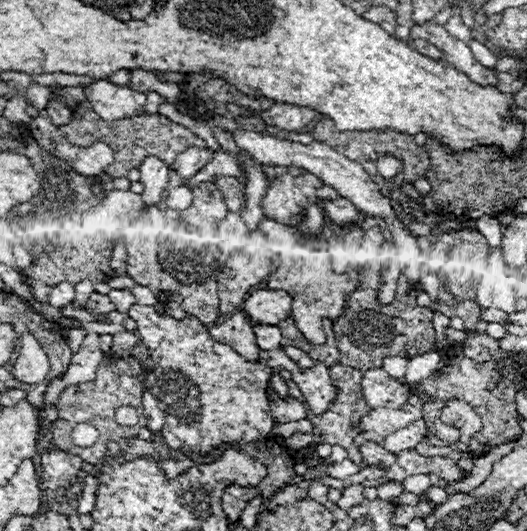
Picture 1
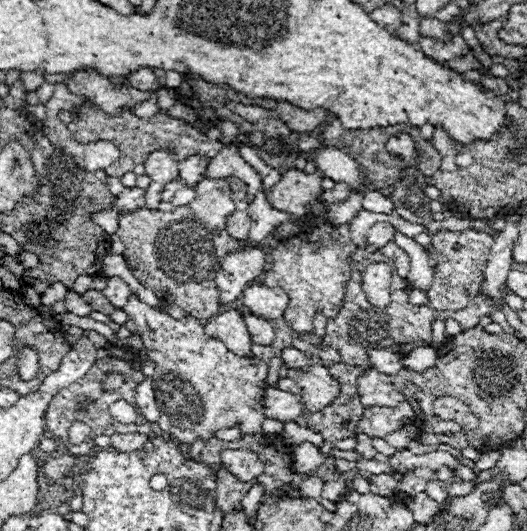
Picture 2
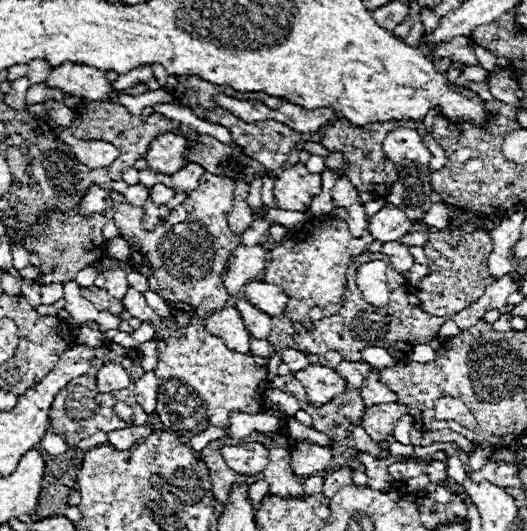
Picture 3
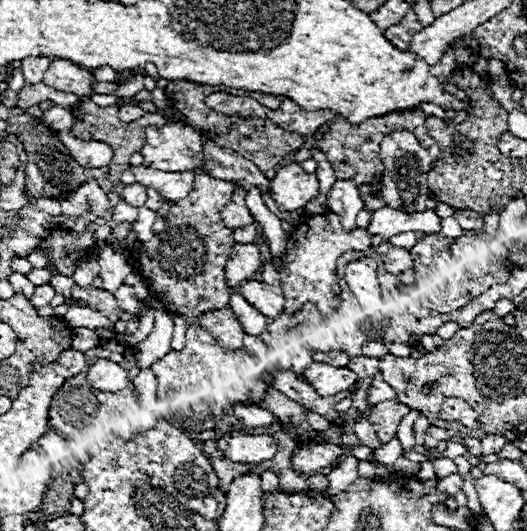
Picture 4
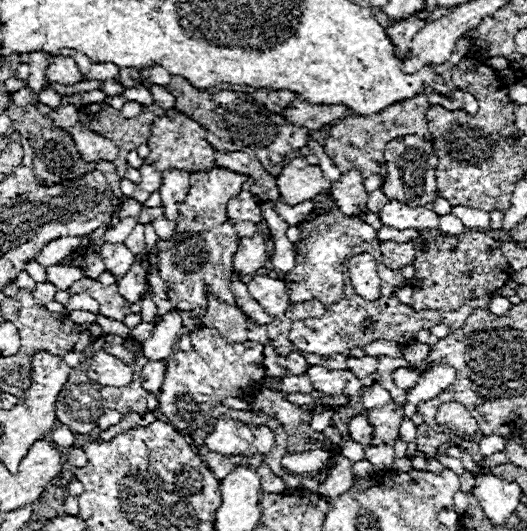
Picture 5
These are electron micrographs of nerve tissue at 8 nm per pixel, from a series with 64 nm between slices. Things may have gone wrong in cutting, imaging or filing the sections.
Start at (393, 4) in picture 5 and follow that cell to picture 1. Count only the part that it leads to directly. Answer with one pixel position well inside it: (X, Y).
(387, 19)

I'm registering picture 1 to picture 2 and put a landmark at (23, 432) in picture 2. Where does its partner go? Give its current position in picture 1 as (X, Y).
(28, 433)

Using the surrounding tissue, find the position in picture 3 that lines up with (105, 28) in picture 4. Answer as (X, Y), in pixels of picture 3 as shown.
(110, 26)

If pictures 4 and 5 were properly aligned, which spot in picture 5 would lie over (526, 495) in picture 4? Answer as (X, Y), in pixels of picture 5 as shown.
(521, 497)

